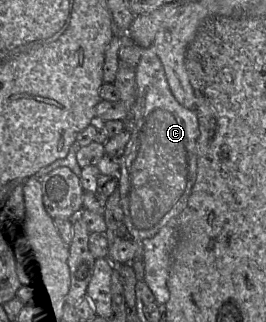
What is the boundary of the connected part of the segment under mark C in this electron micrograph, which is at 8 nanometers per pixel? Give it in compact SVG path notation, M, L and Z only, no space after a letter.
M153 46L142 48L135 81L136 101L131 118L125 121L130 139L119 159L118 191L128 238L142 243L144 280L157 305L165 306L171 255L177 243L175 220L187 205L197 175L199 123L196 112L182 106L172 94Z

